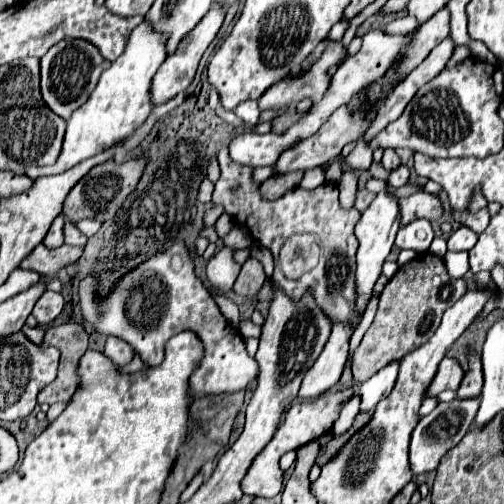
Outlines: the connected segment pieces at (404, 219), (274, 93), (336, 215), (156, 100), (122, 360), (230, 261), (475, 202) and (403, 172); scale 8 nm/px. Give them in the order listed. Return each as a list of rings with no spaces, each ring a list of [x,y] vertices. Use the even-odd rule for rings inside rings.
[[[414,193],[410,197],[400,199],[400,223],[402,227],[412,223],[414,219],[428,219],[436,221],[444,215],[442,203],[438,201],[436,195],[430,193]]]
[[[328,43],[324,55],[304,73],[304,77],[298,77],[298,79],[292,79],[292,77],[286,77],[282,81],[278,81],[276,85],[272,85],[262,97],[260,97],[260,107],[266,111],[266,109],[280,109],[280,107],[286,107],[286,113],[280,115],[278,119],[274,119],[274,133],[284,133],[290,125],[294,125],[302,115],[296,113],[296,103],[310,97],[314,103],[318,103],[322,99],[322,95],[326,93],[328,89],[328,83],[330,83],[330,77],[328,77],[328,69],[336,63],[340,63],[342,59],[346,57],[346,51],[342,47],[342,43]]]
[[[224,147],[218,153],[220,161],[220,179],[216,181],[214,197],[212,201],[216,205],[222,205],[226,213],[238,223],[244,225],[244,229],[250,233],[254,243],[266,247],[274,255],[274,283],[280,285],[288,297],[298,301],[304,291],[312,291],[316,297],[316,303],[324,309],[324,313],[332,319],[348,319],[354,313],[354,303],[356,303],[356,291],[354,291],[354,273],[356,273],[356,249],[358,249],[358,239],[354,235],[354,225],[360,219],[360,213],[352,209],[342,209],[338,201],[338,185],[336,183],[322,183],[314,191],[306,191],[300,187],[294,187],[286,191],[280,199],[276,201],[266,201],[260,195],[258,185],[252,181],[252,171],[254,167],[238,165],[230,159],[228,147]],[[292,233],[312,233],[320,245],[320,261],[318,265],[302,275],[300,279],[292,281],[286,279],[280,265],[278,265],[278,251],[282,243],[292,237]]]
[[[212,3],[210,11],[204,15],[204,19],[200,21],[200,25],[196,25],[196,29],[192,33],[188,33],[188,37],[184,37],[184,41],[180,41],[176,53],[172,53],[170,57],[166,57],[166,61],[160,65],[160,69],[158,69],[158,73],[154,75],[154,81],[152,81],[152,103],[154,105],[160,105],[160,103],[172,99],[176,93],[184,91],[192,83],[192,79],[196,75],[196,67],[198,67],[204,51],[208,49],[208,45],[214,41],[218,29],[222,27],[226,11],[228,9],[224,5]]]
[[[108,337],[104,355],[106,355],[114,365],[128,365],[128,363],[134,359],[134,349],[132,349],[126,341],[122,341],[122,339],[118,339],[118,337]]]
[[[222,247],[220,251],[214,253],[214,257],[208,261],[206,277],[212,287],[228,293],[232,291],[234,281],[238,277],[236,273],[236,261],[234,261],[234,249],[232,247]]]
[[[478,185],[478,187],[474,187],[474,191],[472,191],[472,197],[470,197],[470,212],[476,213],[478,209],[485,208],[486,205],[488,205],[488,201],[484,199],[484,195],[482,195],[482,191],[480,191],[480,185]]]
[[[400,165],[400,169],[396,169],[396,171],[390,173],[388,185],[392,185],[392,187],[402,187],[402,185],[408,183],[408,179],[410,179],[410,169],[408,169],[406,165]]]

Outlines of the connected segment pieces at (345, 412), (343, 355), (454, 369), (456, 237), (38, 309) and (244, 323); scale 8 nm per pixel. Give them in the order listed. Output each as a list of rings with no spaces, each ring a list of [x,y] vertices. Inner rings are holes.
[[[354,395],[354,397],[345,403],[344,408],[341,409],[340,417],[338,417],[338,421],[336,421],[334,429],[332,429],[332,433],[334,433],[336,437],[338,437],[338,435],[344,435],[344,433],[352,427],[354,417],[356,417],[356,413],[358,413],[358,405],[360,405],[360,397],[358,397],[358,395]]]
[[[348,319],[348,321],[332,321],[332,333],[330,339],[316,359],[316,363],[308,369],[300,395],[302,399],[316,399],[330,387],[334,387],[340,381],[344,363],[348,359],[348,341],[358,327],[360,319]]]
[[[442,359],[442,363],[438,365],[436,371],[436,379],[432,379],[432,385],[428,385],[428,395],[426,397],[436,397],[438,393],[446,391],[446,389],[458,389],[460,381],[464,377],[464,371],[460,369],[456,359]]]
[[[458,227],[448,237],[448,251],[470,251],[478,241],[478,234],[468,227]]]
[[[46,291],[38,299],[32,315],[38,319],[38,325],[50,325],[62,313],[62,309],[64,309],[62,295],[60,293],[54,293],[54,291]]]
[[[240,320],[239,332],[245,337],[260,338],[262,327],[255,325],[251,320]]]

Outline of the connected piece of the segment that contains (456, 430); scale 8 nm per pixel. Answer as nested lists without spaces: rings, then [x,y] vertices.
[[[480,397],[476,399],[454,399],[450,403],[438,405],[430,415],[422,417],[418,425],[412,431],[412,441],[410,441],[410,467],[414,475],[434,471],[440,463],[440,459],[460,443],[460,439],[470,431],[476,409],[480,405]]]

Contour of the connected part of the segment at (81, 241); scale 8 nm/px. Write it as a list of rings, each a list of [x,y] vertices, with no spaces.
[[[64,221],[64,241],[66,241],[68,245],[84,247],[86,241],[88,241],[88,237],[86,237],[84,233],[80,233],[80,231],[76,229],[76,225],[72,225],[70,221]]]

